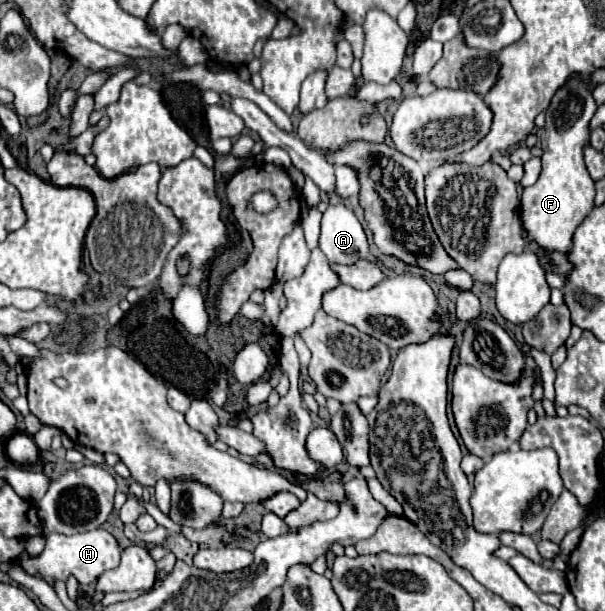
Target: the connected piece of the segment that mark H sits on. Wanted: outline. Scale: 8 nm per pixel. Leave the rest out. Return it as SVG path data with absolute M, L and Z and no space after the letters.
M103 528L91 530L91 532L79 532L75 536L65 534L47 534L47 542L41 554L29 556L29 552L21 552L17 556L17 564L31 576L45 580L49 586L53 586L55 580L65 582L69 576L75 576L79 584L91 584L95 582L105 570L111 570L119 564L121 548L117 540Z

